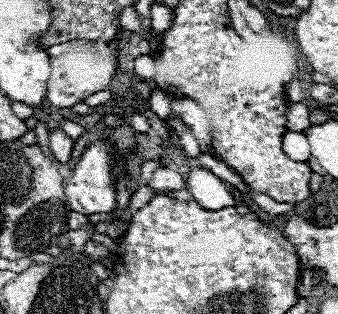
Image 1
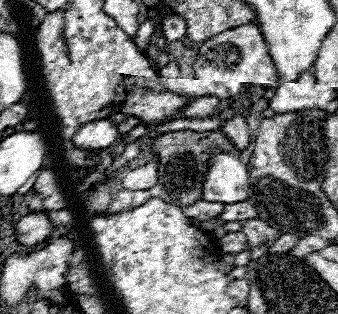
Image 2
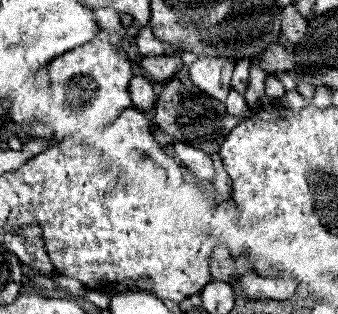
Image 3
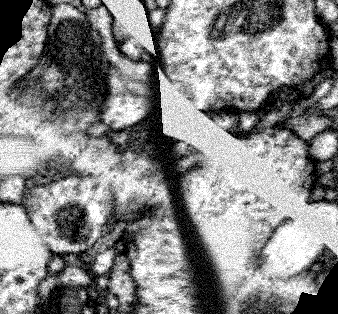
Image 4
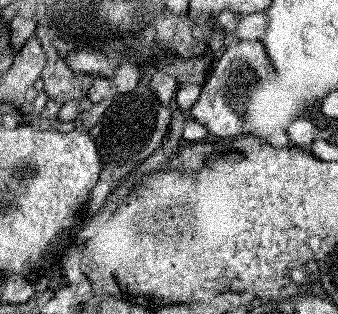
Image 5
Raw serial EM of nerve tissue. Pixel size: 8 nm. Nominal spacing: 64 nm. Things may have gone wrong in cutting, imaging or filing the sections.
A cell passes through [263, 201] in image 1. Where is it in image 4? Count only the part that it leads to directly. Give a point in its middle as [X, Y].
[307, 126]

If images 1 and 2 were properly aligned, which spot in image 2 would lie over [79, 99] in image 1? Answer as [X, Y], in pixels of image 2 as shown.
[211, 89]

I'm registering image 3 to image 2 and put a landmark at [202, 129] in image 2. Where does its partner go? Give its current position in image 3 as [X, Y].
[156, 95]

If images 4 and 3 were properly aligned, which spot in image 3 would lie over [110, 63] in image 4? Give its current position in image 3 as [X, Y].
[254, 54]

